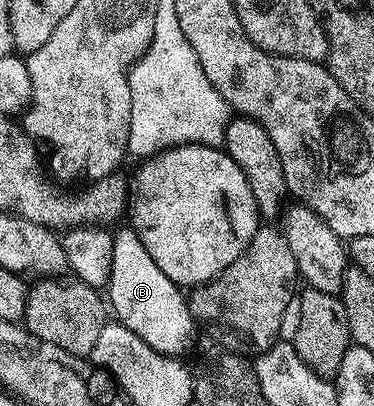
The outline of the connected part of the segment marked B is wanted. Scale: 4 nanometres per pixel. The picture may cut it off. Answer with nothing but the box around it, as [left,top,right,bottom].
[109,226,197,356]

